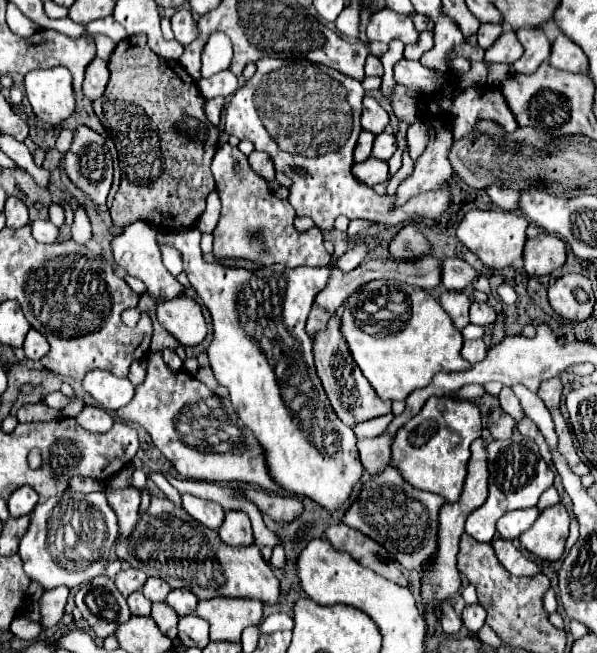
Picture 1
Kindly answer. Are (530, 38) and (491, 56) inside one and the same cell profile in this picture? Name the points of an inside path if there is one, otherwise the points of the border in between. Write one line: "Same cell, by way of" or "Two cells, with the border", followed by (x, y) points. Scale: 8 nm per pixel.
Two cells, with the border (512, 66), (523, 55), (523, 47), (520, 43), (520, 40), (517, 38), (516, 32)

